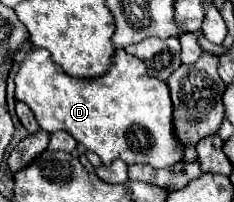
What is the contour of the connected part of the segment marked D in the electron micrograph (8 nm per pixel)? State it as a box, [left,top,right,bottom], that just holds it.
[16,48,182,168]

